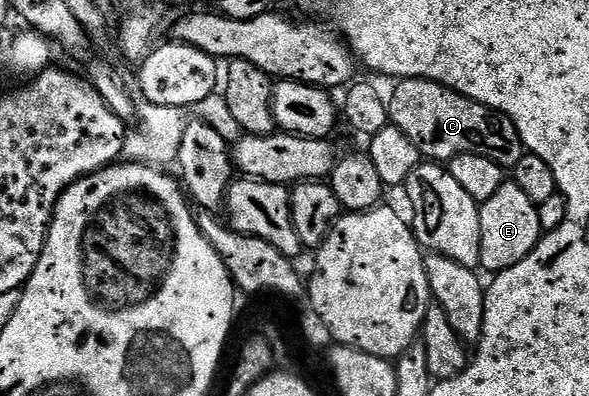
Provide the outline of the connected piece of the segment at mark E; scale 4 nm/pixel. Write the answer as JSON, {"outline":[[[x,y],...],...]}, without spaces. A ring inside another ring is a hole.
{"outline":[[[504,181],[488,201],[480,204],[478,209],[480,217],[480,267],[483,272],[497,273],[512,269],[520,261],[536,249],[536,245],[543,237],[540,225],[538,204],[528,201],[527,195],[520,190],[520,185],[512,181]]]}

